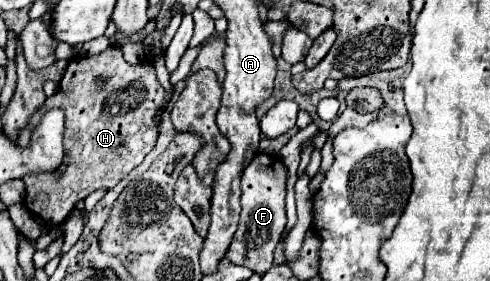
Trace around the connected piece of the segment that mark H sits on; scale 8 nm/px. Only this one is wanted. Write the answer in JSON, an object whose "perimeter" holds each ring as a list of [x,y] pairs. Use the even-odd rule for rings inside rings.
{"perimeter":[[[109,46],[105,52],[95,54],[95,56],[77,56],[69,62],[63,78],[61,78],[61,88],[57,94],[45,100],[41,110],[31,118],[29,124],[21,130],[17,144],[26,147],[31,142],[31,134],[39,125],[43,114],[53,108],[61,108],[65,114],[65,132],[63,132],[63,152],[67,158],[67,168],[65,172],[37,172],[31,176],[23,176],[25,182],[25,206],[33,212],[39,214],[47,224],[61,224],[69,212],[77,206],[79,200],[87,198],[91,192],[105,188],[111,190],[115,188],[135,166],[143,162],[143,158],[151,152],[157,140],[157,126],[153,124],[153,116],[159,110],[159,106],[165,102],[167,92],[163,86],[157,82],[155,68],[149,62],[131,66],[123,60],[123,52],[117,46]],[[95,78],[111,78],[107,80],[105,88],[95,86]]]}

